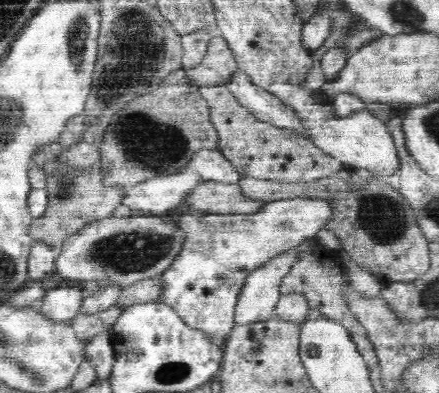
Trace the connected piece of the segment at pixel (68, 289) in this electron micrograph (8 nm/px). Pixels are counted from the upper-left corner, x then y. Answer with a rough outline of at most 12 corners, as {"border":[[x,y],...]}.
{"border":[[65,280],[38,306],[55,321],[81,313],[83,284]]}

